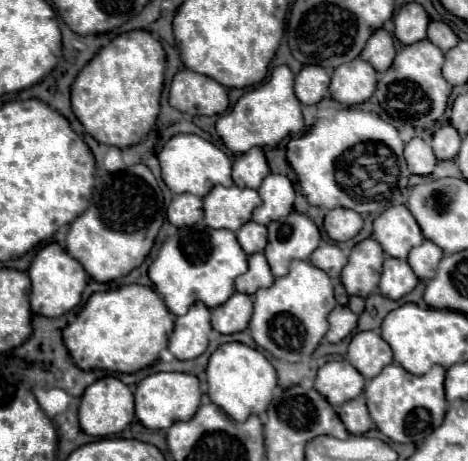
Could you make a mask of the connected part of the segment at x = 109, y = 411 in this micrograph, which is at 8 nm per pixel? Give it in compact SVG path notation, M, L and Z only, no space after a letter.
M102 377L102 379L98 379L96 383L92 383L84 391L78 415L80 415L80 427L88 435L92 435L92 437L116 435L116 433L124 431L135 418L134 395L128 389L128 385L124 385L120 379L116 379L116 377Z

